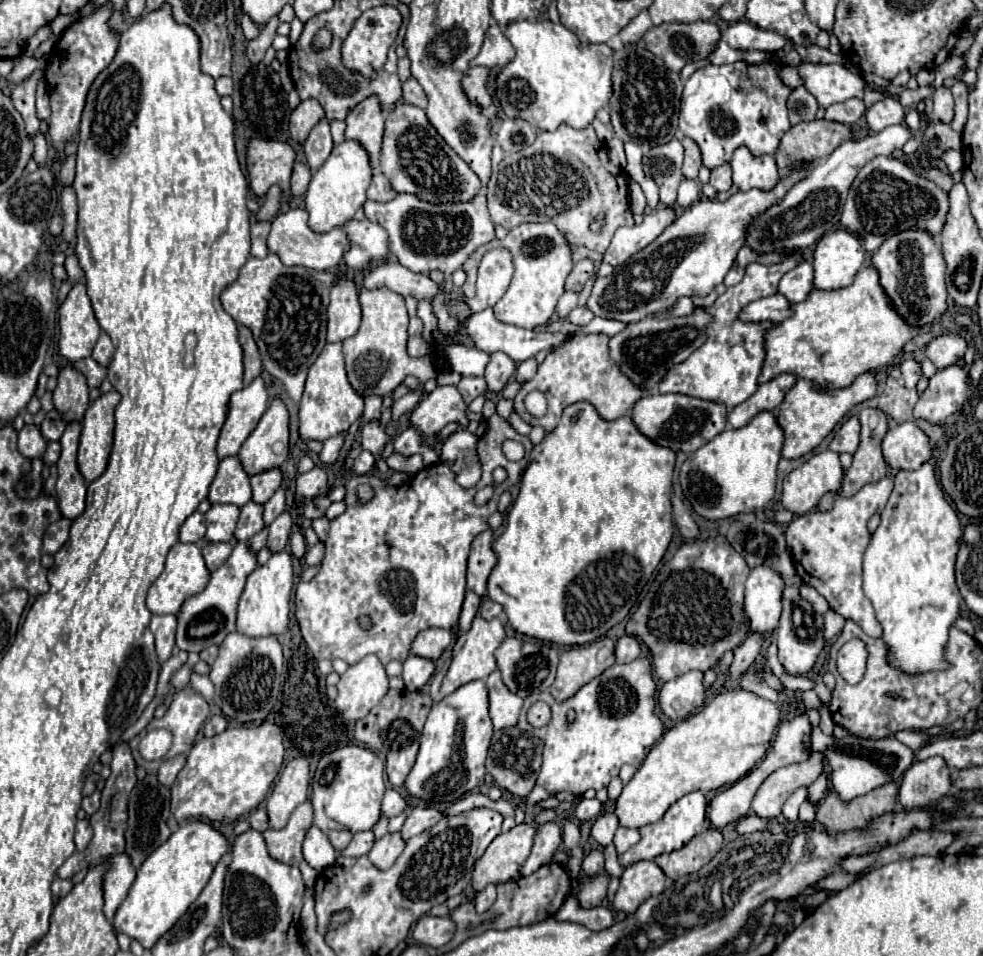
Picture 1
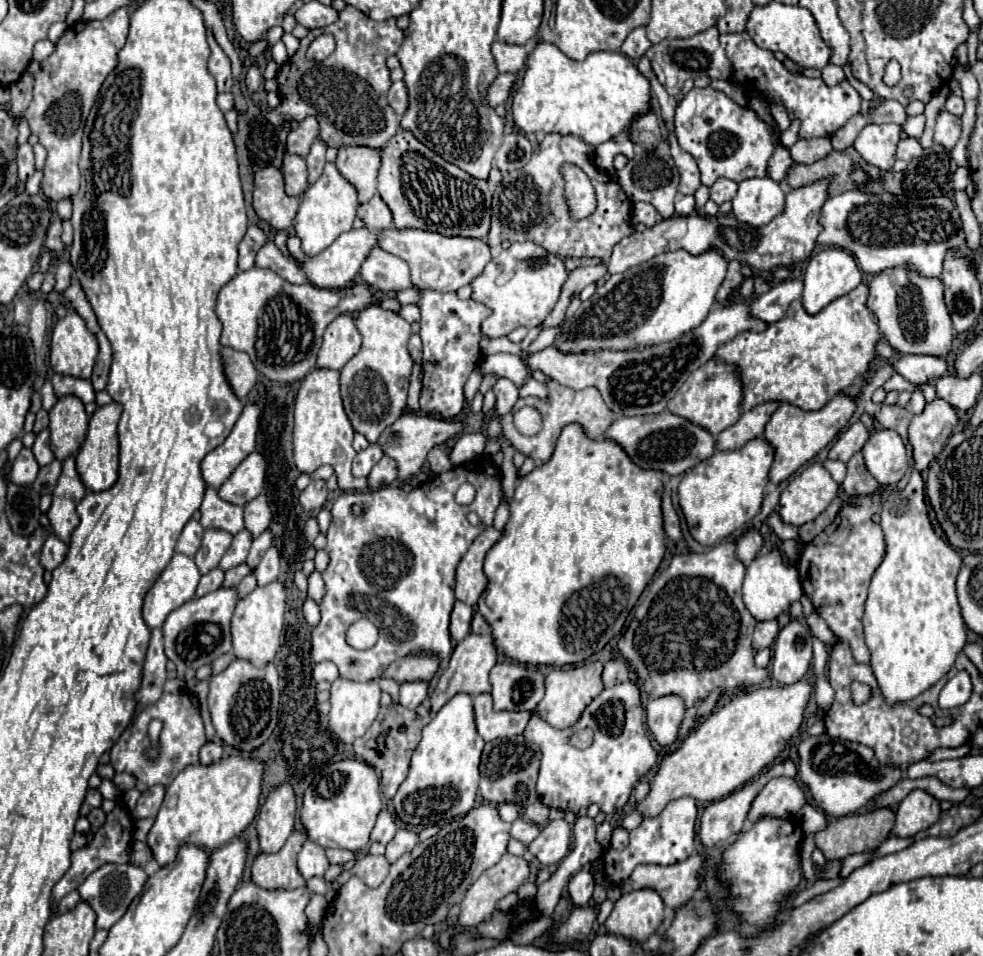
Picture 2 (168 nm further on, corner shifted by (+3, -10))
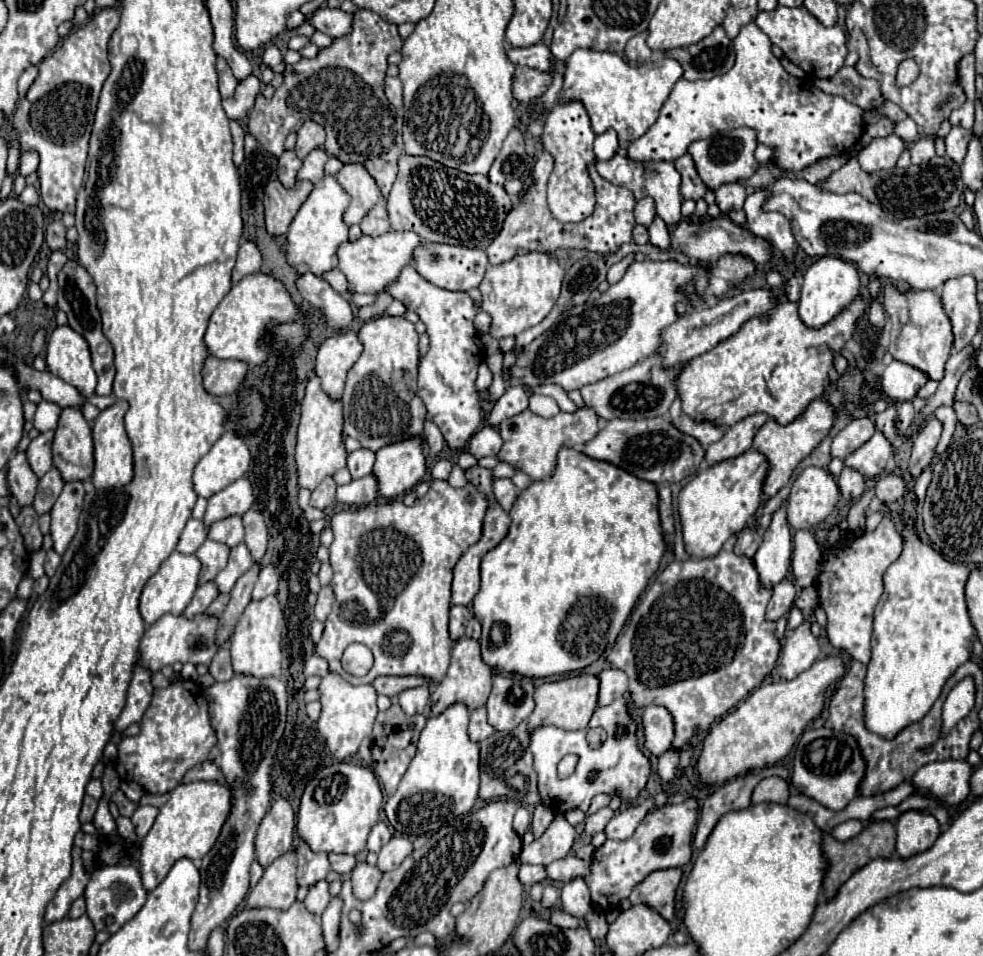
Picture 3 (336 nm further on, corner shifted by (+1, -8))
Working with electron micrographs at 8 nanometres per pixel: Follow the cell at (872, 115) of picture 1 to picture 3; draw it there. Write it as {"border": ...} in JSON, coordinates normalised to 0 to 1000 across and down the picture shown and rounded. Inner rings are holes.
{"border":[[[905,140],[901,144],[887,146],[885,153],[881,153],[873,159],[871,167],[875,169],[879,180],[905,178],[905,176],[911,174],[911,169],[914,169],[920,155],[922,155],[920,149],[911,140]]]}

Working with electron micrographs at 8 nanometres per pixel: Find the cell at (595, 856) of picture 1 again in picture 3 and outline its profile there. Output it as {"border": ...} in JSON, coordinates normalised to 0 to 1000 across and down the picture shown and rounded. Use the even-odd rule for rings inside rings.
{"border":[[[584,918],[584,921],[576,923],[572,929],[572,935],[570,935],[570,941],[572,941],[570,950],[576,956],[586,958],[586,960],[594,960],[596,954],[602,950],[600,933],[598,933],[598,927],[594,925],[592,918]]]}

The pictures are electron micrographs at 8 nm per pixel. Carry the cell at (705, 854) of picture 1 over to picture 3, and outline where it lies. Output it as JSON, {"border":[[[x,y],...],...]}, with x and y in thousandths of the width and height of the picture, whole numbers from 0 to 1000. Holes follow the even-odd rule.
{"border":[[[669,910],[661,914],[653,925],[649,925],[641,935],[641,946],[655,946],[667,952],[675,962],[684,962],[686,958],[686,937],[692,925],[694,910]]]}

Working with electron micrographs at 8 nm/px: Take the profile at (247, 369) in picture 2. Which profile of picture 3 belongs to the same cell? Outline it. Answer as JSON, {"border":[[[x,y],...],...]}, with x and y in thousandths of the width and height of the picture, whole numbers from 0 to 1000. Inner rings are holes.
{"border":[[[212,372],[205,383],[208,408],[218,416],[238,412],[238,408],[242,408],[244,400],[250,393],[250,387],[252,387],[252,383],[248,379],[222,377],[222,374]]]}

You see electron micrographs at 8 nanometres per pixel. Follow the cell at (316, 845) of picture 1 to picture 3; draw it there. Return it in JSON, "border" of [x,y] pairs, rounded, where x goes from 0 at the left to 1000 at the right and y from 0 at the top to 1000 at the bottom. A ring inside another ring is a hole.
{"border":[[[311,881],[301,885],[303,895],[303,925],[305,927],[319,927],[323,921],[330,921],[336,912],[336,902],[330,891],[317,891]]]}

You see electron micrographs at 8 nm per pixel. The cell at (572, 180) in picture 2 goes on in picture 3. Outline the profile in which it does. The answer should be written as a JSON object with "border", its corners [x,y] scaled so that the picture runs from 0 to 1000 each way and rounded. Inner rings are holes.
{"border":[[[590,105],[566,107],[557,119],[555,134],[551,140],[553,155],[564,165],[564,180],[557,190],[557,218],[570,232],[590,232],[604,222],[604,192],[598,184],[598,172],[604,169],[602,149],[606,140],[600,132],[598,117]]]}

